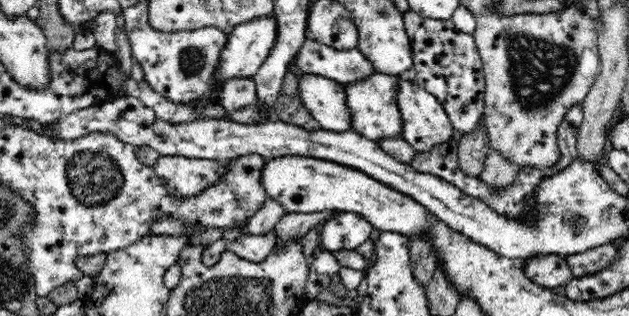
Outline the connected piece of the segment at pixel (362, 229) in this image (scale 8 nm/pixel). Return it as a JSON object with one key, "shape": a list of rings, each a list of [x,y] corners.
{"shape":[[[351,212],[333,214],[321,229],[323,249],[338,253],[343,249],[355,250],[365,241],[371,239],[371,225],[362,216]]]}

